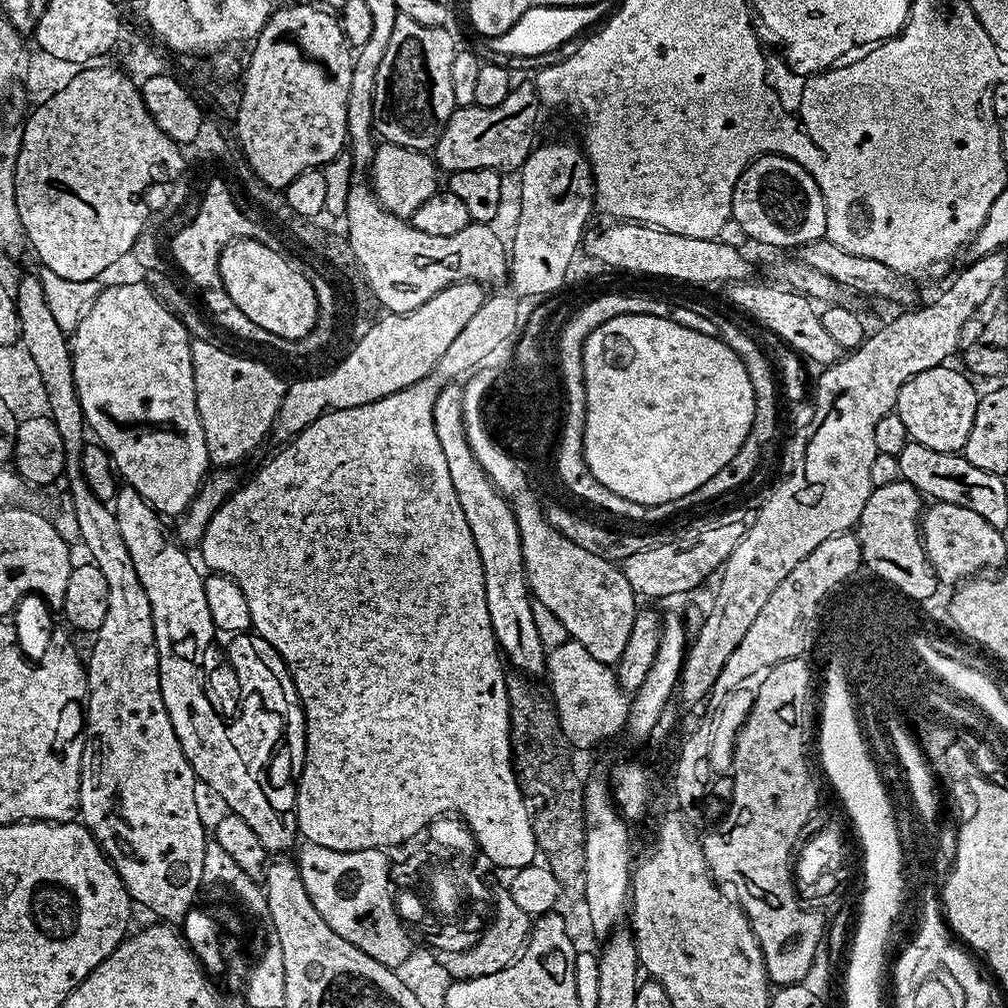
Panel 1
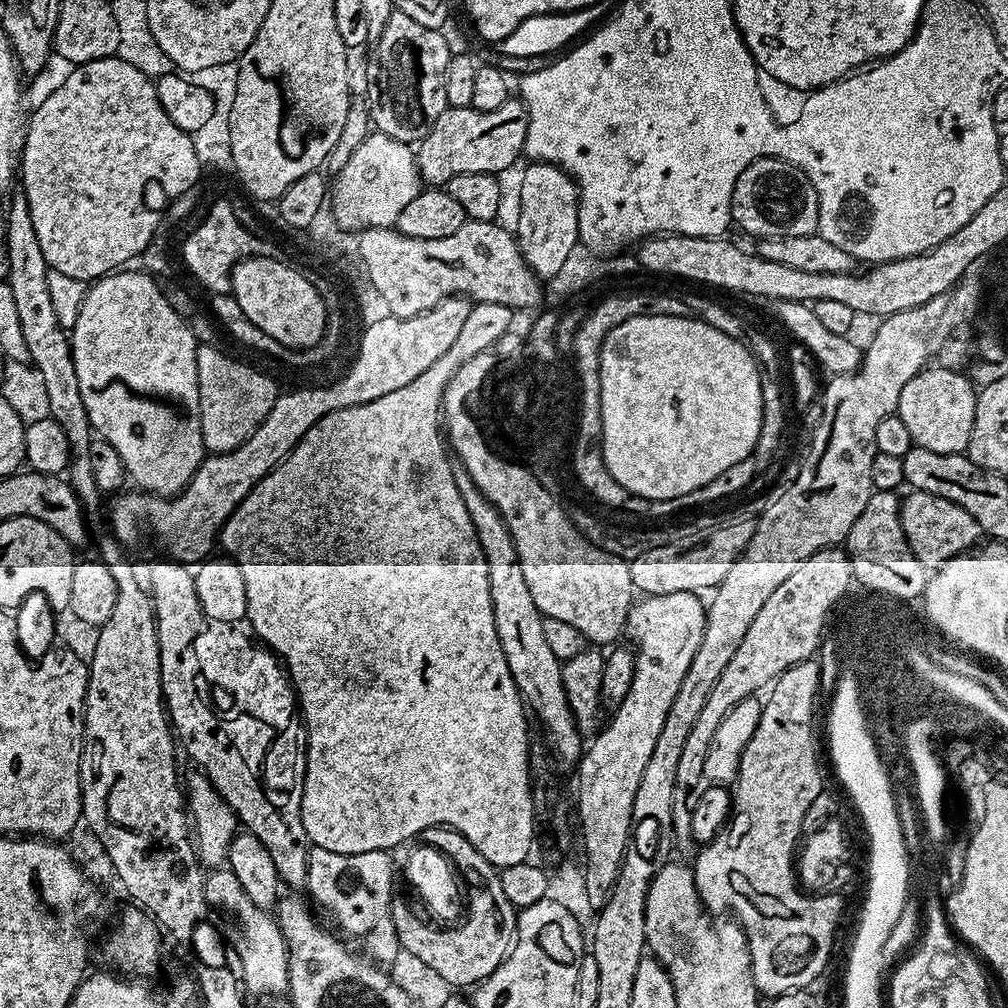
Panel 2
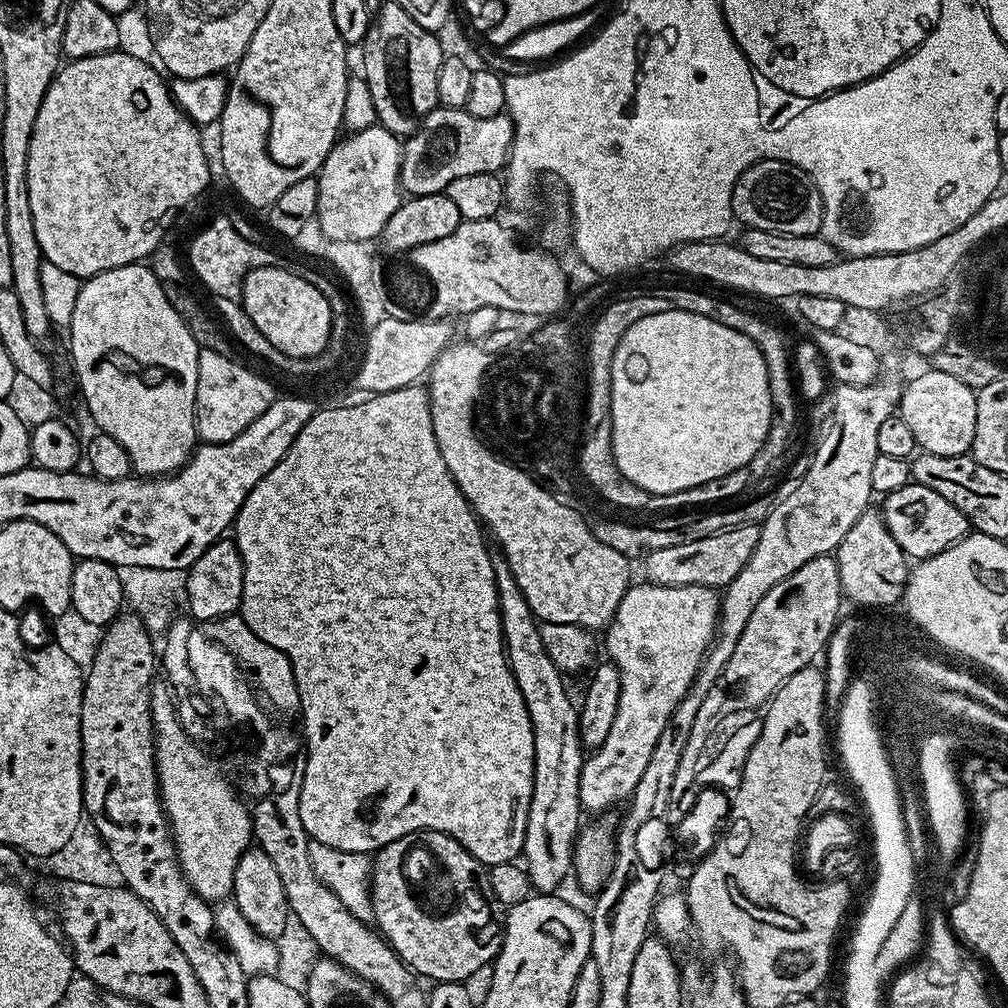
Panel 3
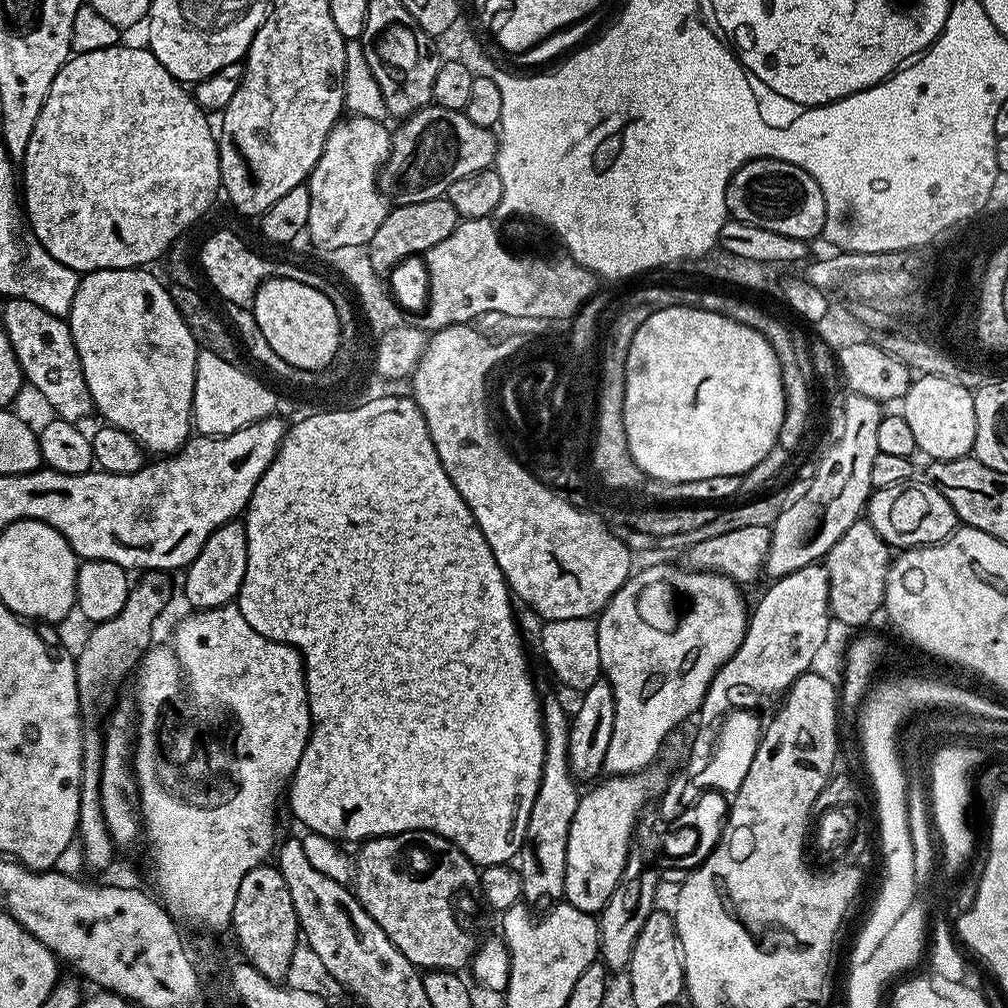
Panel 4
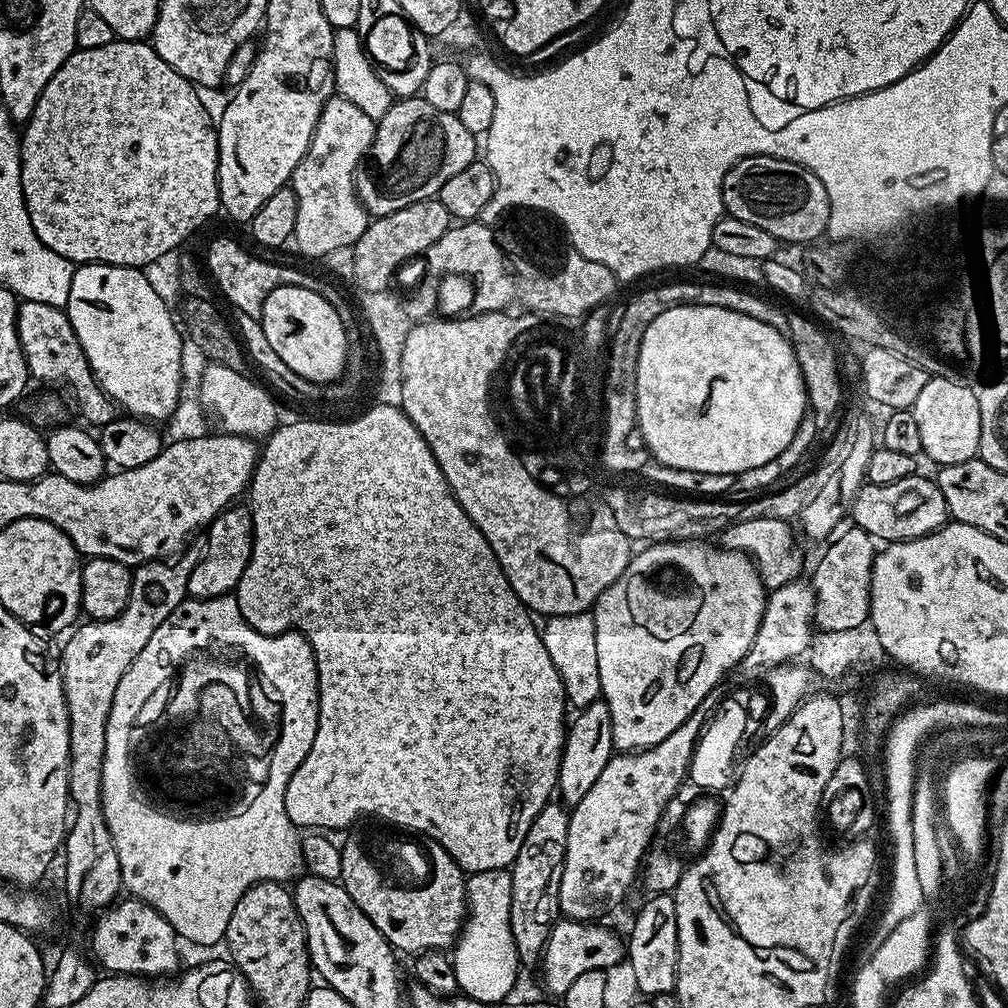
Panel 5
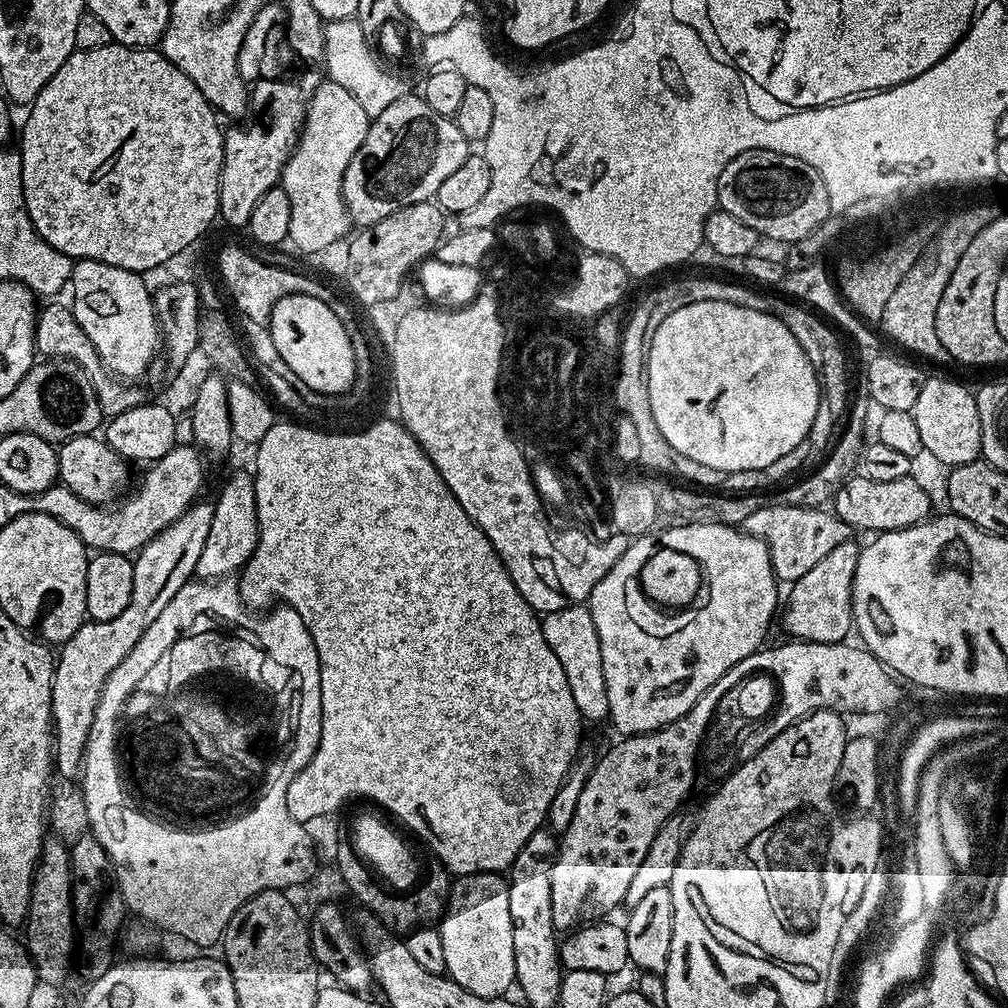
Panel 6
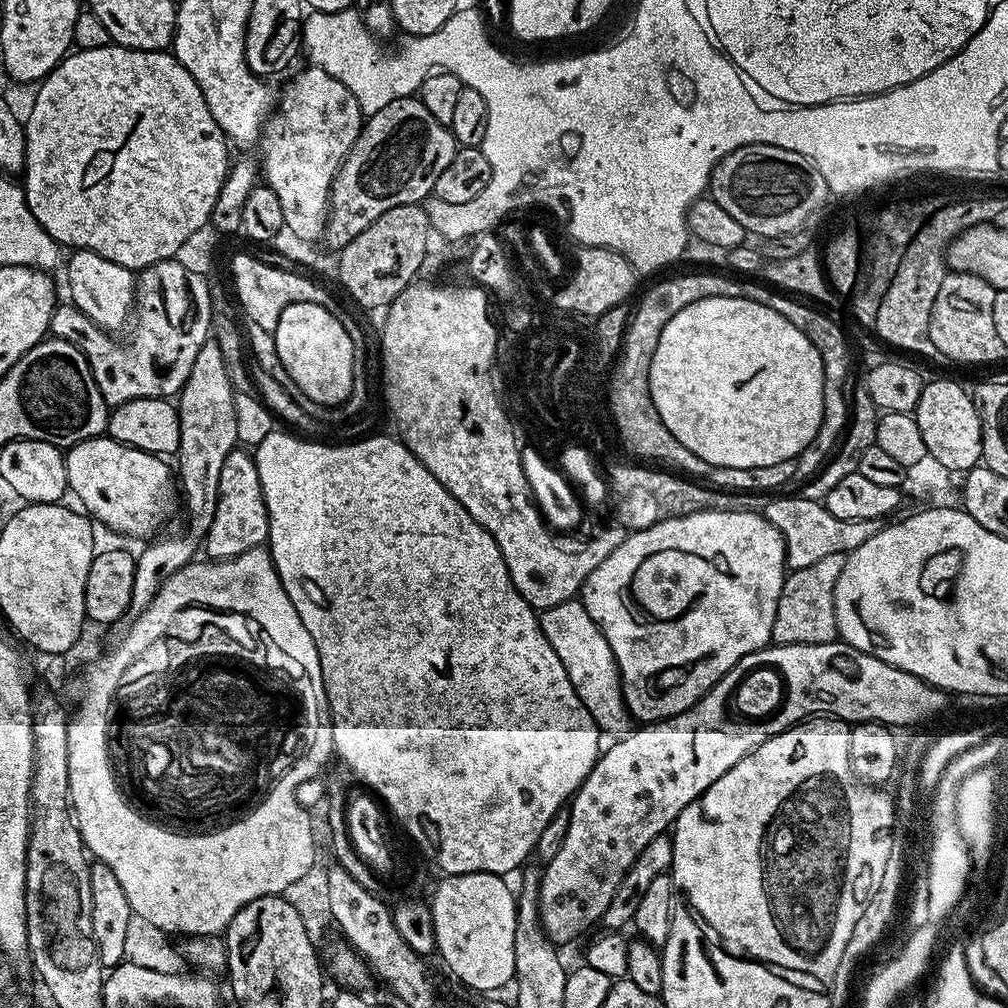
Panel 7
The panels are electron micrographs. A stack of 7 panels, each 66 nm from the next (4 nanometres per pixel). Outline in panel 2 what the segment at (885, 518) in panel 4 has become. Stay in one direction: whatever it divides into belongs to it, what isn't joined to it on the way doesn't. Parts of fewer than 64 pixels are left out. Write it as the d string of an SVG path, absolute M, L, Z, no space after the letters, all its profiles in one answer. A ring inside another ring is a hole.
M912 490L907 494L909 496L905 495L900 501L902 530L906 534L906 542L912 547L912 553L923 562L925 569L935 569L981 543L982 533L978 522L974 522L974 518L970 518L962 506L929 492Z

